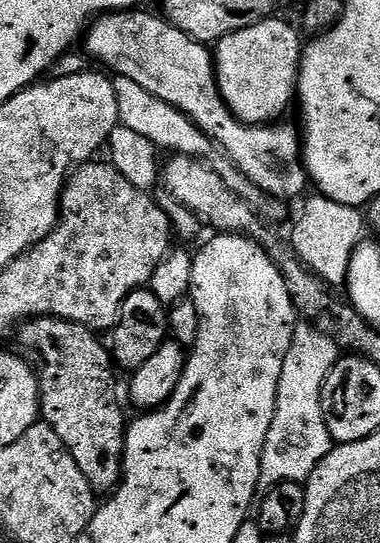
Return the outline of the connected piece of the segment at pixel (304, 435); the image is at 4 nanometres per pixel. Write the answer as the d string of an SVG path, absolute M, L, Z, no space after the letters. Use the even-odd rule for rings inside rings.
M305 327L298 328L293 337L291 351L287 351L279 379L275 419L271 419L271 431L267 431L265 450L261 456L262 490L271 490L288 481L308 481L311 471L319 467L322 457L330 451L331 438L323 415L321 392L338 356L338 342L334 341L325 333L316 333Z

